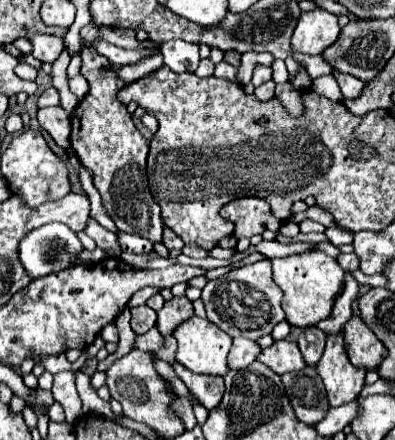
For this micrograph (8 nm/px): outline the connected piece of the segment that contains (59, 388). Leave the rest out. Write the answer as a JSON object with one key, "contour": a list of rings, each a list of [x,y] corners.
{"contour":[[[58,372],[54,376],[52,396],[64,408],[66,422],[74,424],[82,414],[82,400],[80,400],[76,384],[74,384],[74,372]]]}

